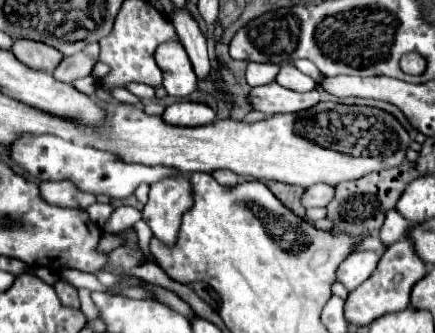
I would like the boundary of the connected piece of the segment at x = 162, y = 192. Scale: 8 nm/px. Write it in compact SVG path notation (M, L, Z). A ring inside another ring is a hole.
M171 176L151 184L149 200L143 208L143 220L153 230L153 236L173 246L179 234L181 216L193 206L189 176Z

